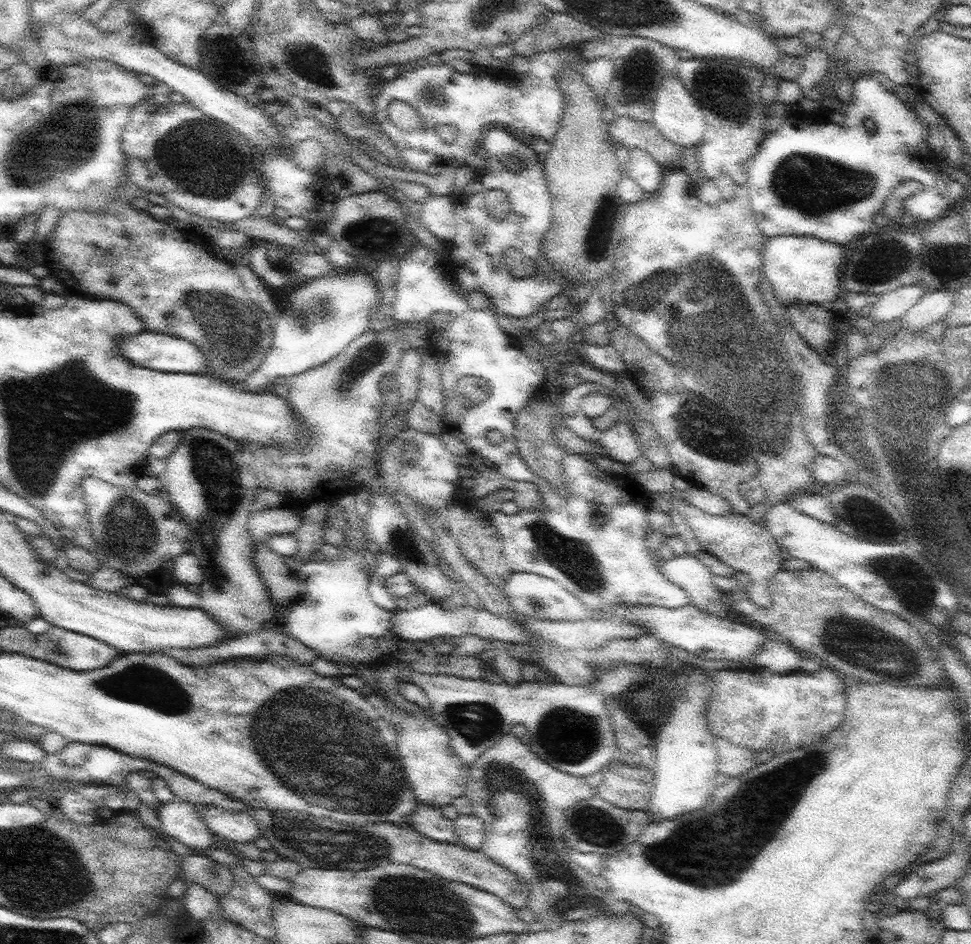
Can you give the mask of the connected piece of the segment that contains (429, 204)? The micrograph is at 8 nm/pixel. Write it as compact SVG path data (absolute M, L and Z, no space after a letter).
M431 195L423 200L421 220L423 225L438 239L444 242L452 240L456 235L452 195Z

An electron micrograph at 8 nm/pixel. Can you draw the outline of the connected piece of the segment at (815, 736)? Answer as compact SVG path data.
M762 667L708 671L708 680L712 680L716 686L706 710L710 730L714 736L728 739L736 746L750 747L756 752L770 748L774 755L815 745L838 728L844 719L848 699L846 686L834 672L830 668L822 668L821 671L814 672L798 670L776 674L769 668Z

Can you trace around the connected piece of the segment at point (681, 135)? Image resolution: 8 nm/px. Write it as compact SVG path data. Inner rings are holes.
M678 75L664 77L656 92L656 102L653 110L653 123L656 128L668 139L682 147L695 149L703 140L706 130L704 112L696 101L696 98L686 89L684 82Z

